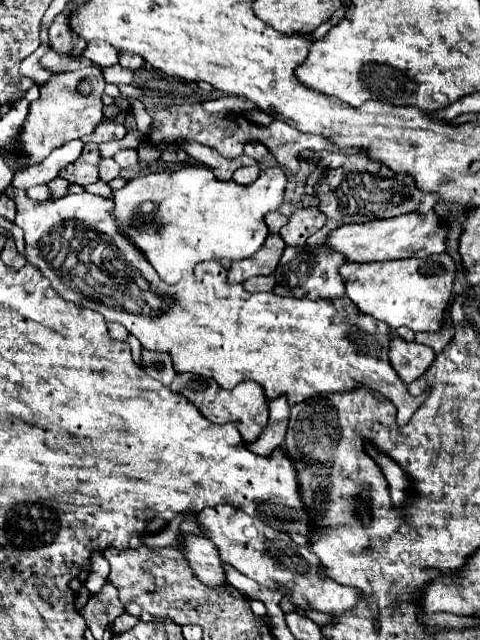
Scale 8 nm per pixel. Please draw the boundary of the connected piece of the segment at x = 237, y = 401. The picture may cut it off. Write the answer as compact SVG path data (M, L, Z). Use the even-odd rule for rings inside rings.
M177 375L177 379L173 381L173 389L175 391L181 391L181 393L189 393L189 391L183 391L185 387L189 389L193 385L193 405L213 423L227 423L227 421L239 421L239 431L243 435L243 439L249 439L255 441L263 429L267 427L267 421L269 421L269 407L267 407L267 395L263 391L263 387L255 381L243 381L239 383L239 387L227 391L227 389L221 389L213 379L205 379L205 377L197 377L193 375L193 379L189 375Z

